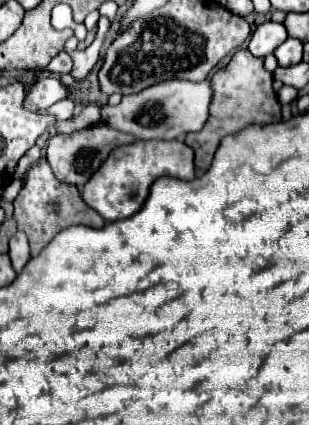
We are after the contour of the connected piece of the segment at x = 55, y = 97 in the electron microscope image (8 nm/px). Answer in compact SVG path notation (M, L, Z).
M39 77L27 91L23 107L27 111L41 111L41 109L49 109L53 103L63 101L67 97L69 97L69 87L65 87L59 79Z

